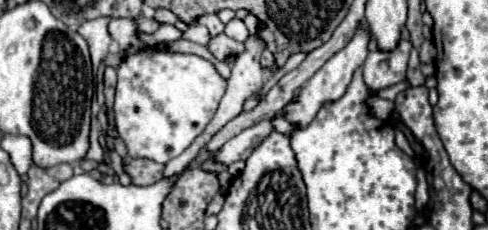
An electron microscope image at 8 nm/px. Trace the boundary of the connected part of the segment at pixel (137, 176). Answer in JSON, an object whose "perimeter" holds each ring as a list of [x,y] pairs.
{"perimeter":[[[130,159],[128,163],[124,163],[124,173],[128,173],[132,183],[138,187],[154,185],[156,181],[162,179],[162,171],[164,165],[152,163],[150,159]]]}

